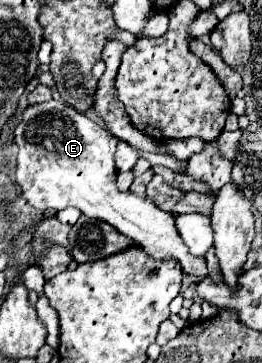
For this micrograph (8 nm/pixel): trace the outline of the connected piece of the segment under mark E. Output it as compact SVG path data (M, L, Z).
M60 98L30 104L24 108L22 122L16 128L16 144L16 184L22 188L22 196L30 206L54 212L74 206L88 218L112 224L118 232L140 244L150 256L176 258L182 264L182 270L194 276L208 274L206 260L192 256L188 246L180 240L170 212L156 208L148 198L118 192L114 166L118 138L98 126L92 118L66 106Z

